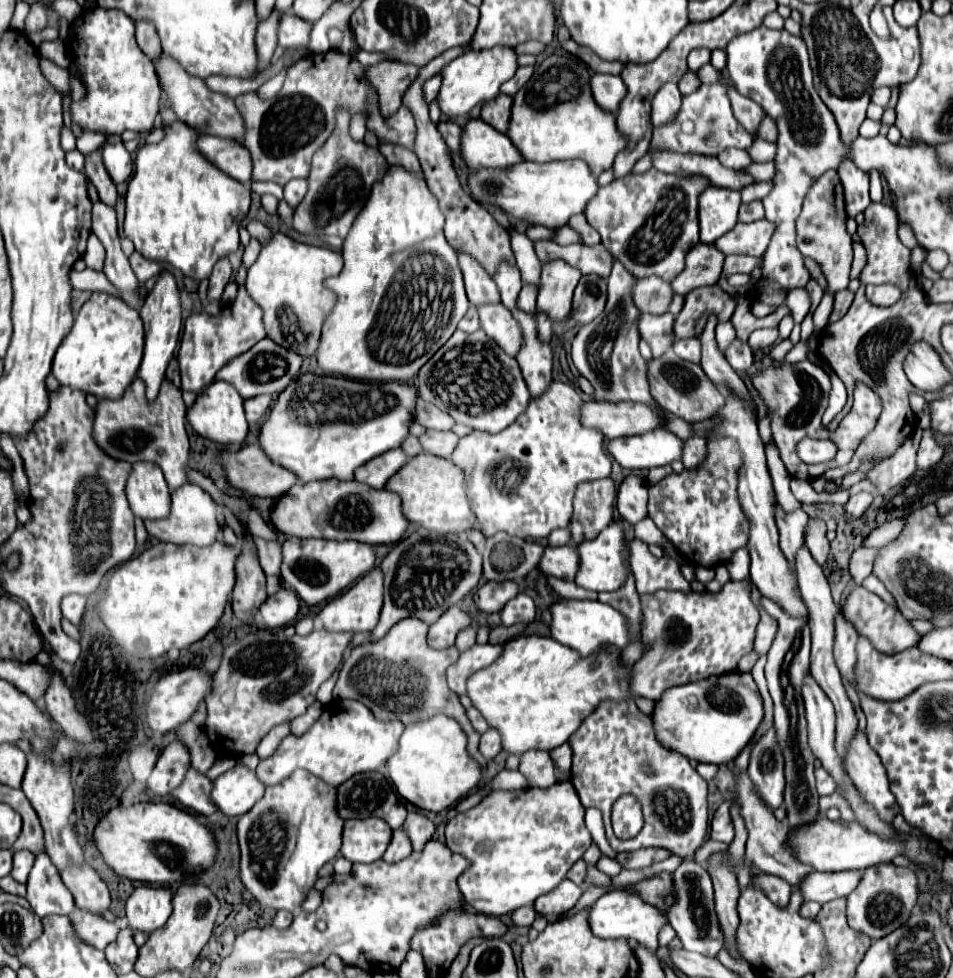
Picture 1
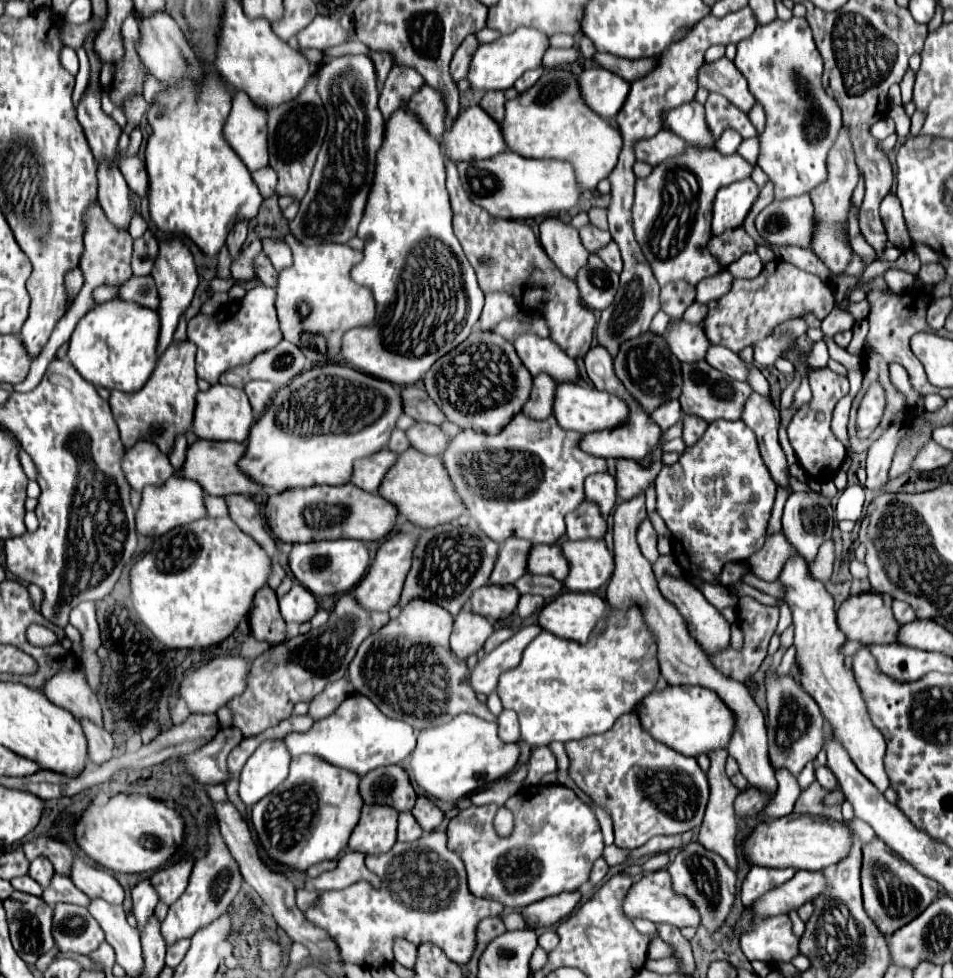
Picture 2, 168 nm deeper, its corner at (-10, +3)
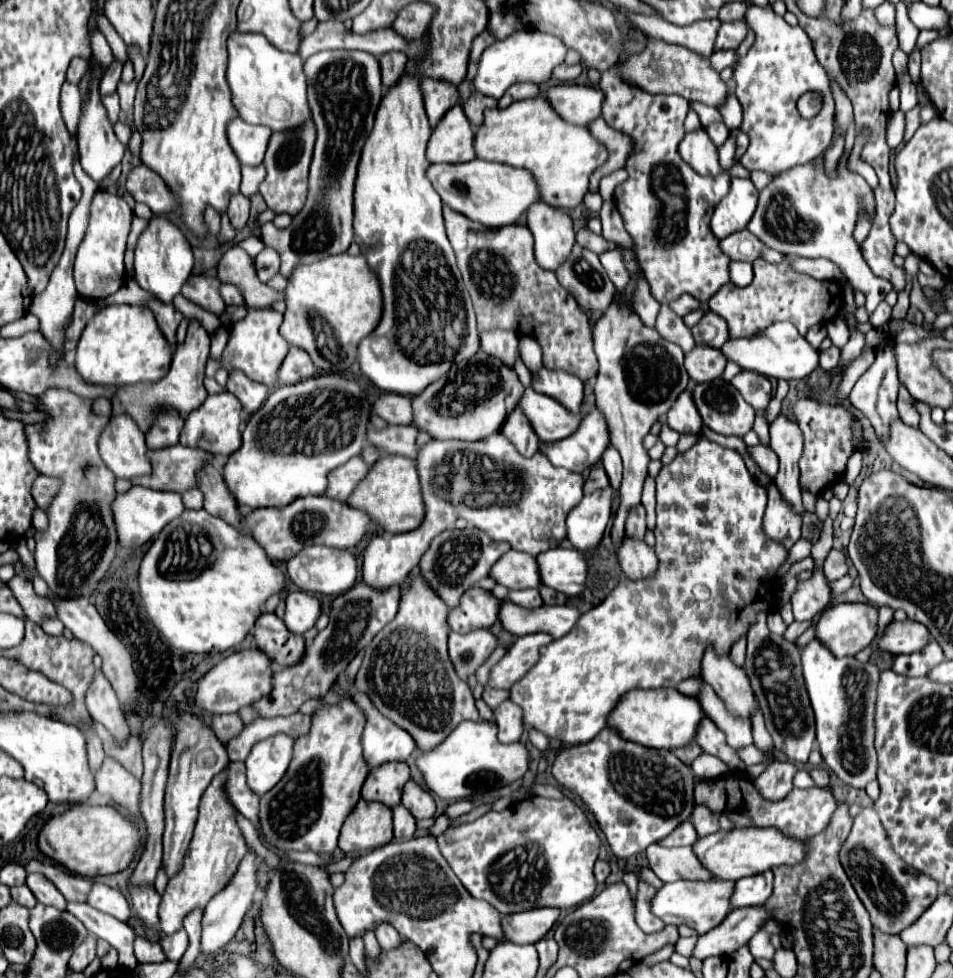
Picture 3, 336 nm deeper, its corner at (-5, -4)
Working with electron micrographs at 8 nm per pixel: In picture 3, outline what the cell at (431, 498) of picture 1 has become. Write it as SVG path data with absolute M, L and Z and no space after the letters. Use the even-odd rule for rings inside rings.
M399 454L381 456L365 476L365 482L353 490L353 498L349 498L353 506L361 506L375 522L379 522L389 534L403 534L421 526L425 518L425 502L421 496L419 472L415 460L403 458Z

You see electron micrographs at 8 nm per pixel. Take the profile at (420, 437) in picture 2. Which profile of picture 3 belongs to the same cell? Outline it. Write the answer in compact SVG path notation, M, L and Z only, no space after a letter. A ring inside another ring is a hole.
M389 426L385 430L369 430L369 442L381 446L387 454L401 454L407 458L417 458L417 426Z

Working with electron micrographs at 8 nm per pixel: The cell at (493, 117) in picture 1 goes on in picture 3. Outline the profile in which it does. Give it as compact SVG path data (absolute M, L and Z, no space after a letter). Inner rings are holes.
M473 92L469 96L469 100L463 104L463 110L465 110L465 116L469 118L469 122L473 124L473 128L479 128L485 120L483 112L487 108L495 108L497 106L497 100L495 98L489 98L489 96L483 96L483 94L477 94Z

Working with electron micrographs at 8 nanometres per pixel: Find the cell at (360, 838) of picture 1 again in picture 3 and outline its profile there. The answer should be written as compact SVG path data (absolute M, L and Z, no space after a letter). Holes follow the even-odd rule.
M359 800L353 814L345 820L339 836L339 848L345 854L367 852L393 840L391 808L381 802Z

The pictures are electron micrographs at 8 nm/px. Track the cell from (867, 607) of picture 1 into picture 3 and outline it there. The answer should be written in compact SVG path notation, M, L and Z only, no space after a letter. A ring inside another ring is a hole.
M835 604L821 614L815 636L839 658L855 656L875 638L877 616L879 612L871 604Z

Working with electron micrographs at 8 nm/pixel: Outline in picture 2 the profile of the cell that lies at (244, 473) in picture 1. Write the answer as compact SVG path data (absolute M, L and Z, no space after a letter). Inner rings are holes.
M198 439L198 441L194 441L192 445L186 447L186 465L176 469L174 475L194 479L210 495L222 495L222 497L230 495L230 493L256 495L258 491L262 491L262 487L252 483L236 465L242 455L244 455L244 445L240 445L240 443L232 443L232 441L202 441L202 439Z

